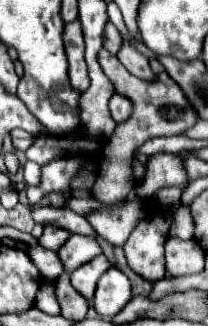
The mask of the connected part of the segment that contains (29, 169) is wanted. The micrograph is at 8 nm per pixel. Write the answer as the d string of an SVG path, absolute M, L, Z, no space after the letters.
M28 162L24 166L24 176L26 176L26 182L32 184L32 186L38 186L40 184L40 166L36 162Z

